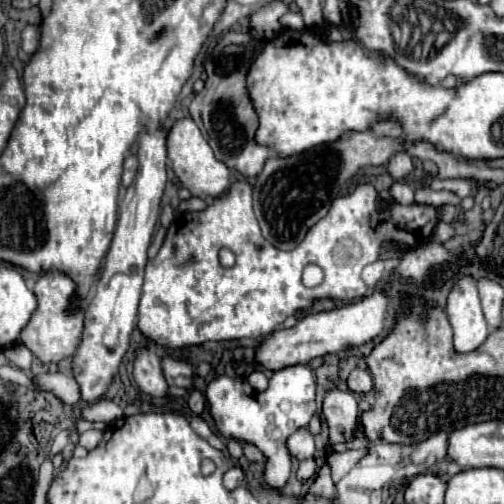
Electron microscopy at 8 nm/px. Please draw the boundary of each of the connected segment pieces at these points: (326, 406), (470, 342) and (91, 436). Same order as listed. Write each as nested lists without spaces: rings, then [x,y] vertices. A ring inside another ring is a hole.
[[[328,388],[322,398],[322,416],[330,430],[330,442],[350,440],[358,424],[358,402],[352,392]]]
[[[470,278],[460,280],[450,296],[446,306],[446,316],[454,330],[454,350],[468,354],[478,350],[488,338],[488,324],[484,320],[476,282]]]
[[[88,430],[88,432],[80,434],[78,446],[84,446],[86,450],[94,450],[100,440],[102,440],[102,432],[98,432],[98,430]]]

